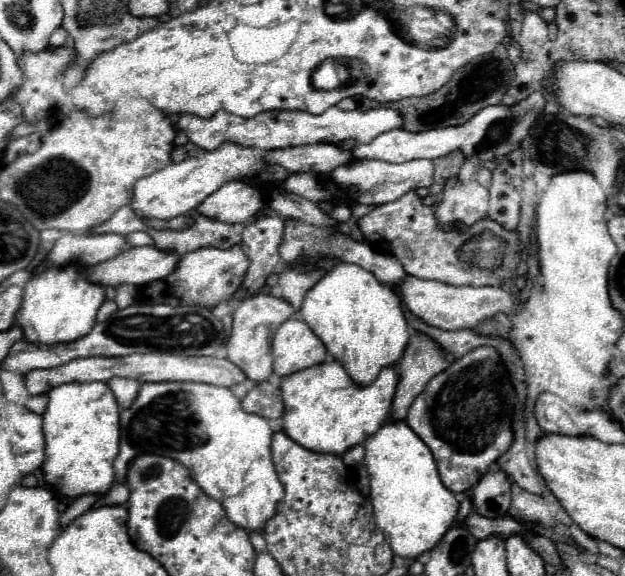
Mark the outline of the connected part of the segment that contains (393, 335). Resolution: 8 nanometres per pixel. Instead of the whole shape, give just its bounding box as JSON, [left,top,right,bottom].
[302,264,410,386]

